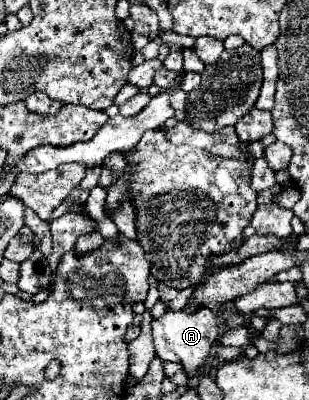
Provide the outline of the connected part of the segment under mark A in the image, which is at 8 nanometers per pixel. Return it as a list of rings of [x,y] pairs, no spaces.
[[[183,308],[183,312],[165,312],[161,318],[151,322],[151,328],[155,354],[165,362],[179,362],[189,380],[195,378],[201,366],[205,366],[205,362],[213,356],[213,348],[221,336],[219,318],[211,314],[209,308],[199,308],[195,312],[187,312],[187,308]]]

